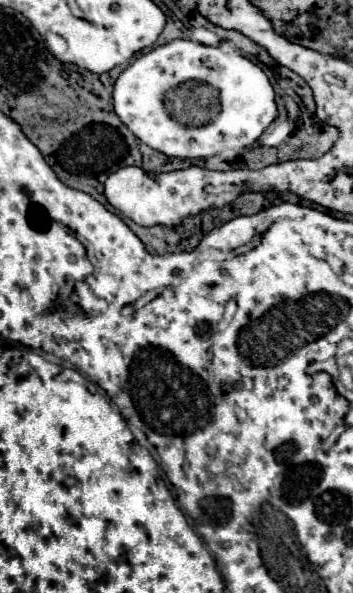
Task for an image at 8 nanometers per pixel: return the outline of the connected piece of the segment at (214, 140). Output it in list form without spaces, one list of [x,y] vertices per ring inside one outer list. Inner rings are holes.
[[[191,40],[167,42],[133,60],[115,82],[113,106],[119,120],[143,144],[177,158],[207,158],[225,148],[251,146],[277,118],[273,86],[257,64],[241,54],[227,54],[221,48]],[[201,78],[207,78],[211,86],[203,84]],[[165,92],[169,96],[169,110],[163,104]],[[177,110],[199,112],[199,126],[183,126],[167,114]]]

